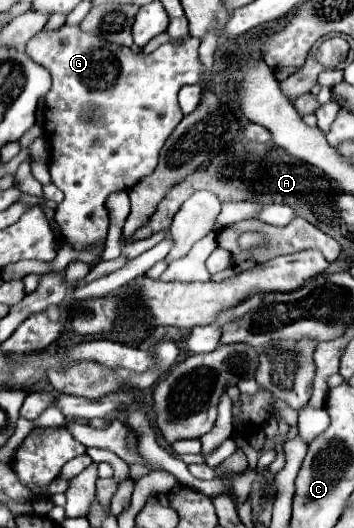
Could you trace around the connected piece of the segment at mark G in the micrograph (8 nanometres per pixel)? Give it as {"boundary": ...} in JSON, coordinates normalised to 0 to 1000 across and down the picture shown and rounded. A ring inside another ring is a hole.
{"boundary":[[[181,45],[147,61],[107,61],[73,87],[73,102],[147,144],[147,167],[130,178],[124,250],[147,258],[141,330],[147,345],[181,364],[181,379],[158,398],[158,424],[209,473],[294,473],[305,447],[299,375],[316,364],[367,360],[401,337],[424,333],[446,314],[446,288],[520,223],[503,201],[503,170],[520,159],[559,159],[571,117],[559,110],[559,72],[525,72],[514,83],[458,83],[429,102],[379,102],[356,87],[311,83],[266,64],[243,64],[226,49]]]}

